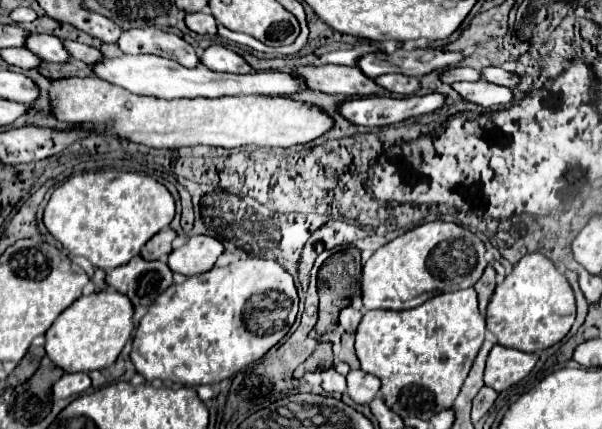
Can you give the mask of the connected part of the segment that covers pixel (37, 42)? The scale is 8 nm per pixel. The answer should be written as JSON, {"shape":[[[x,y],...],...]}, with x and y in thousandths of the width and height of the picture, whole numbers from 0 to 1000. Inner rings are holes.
{"shape":[[[48,79],[38,107],[45,107],[45,117],[58,121],[58,131],[65,131],[68,140],[81,140],[81,145],[111,145],[115,140],[115,126],[105,112],[105,98],[85,79]]]}

